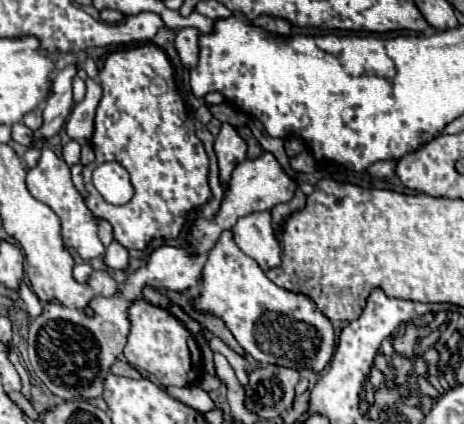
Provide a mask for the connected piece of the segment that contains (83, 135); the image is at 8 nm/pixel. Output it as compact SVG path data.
M88 77L86 79L86 97L72 107L70 117L66 121L68 137L78 141L80 145L88 145L88 141L92 137L94 113L96 113L96 107L100 103L100 97L102 97L100 85Z

